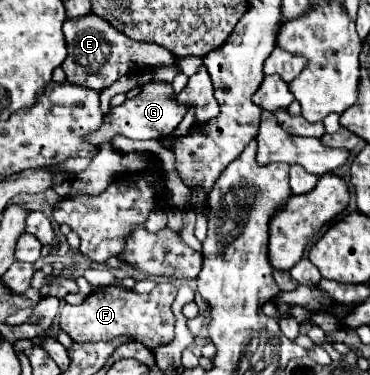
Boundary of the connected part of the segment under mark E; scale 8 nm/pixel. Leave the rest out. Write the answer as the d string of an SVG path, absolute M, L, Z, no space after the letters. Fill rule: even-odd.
M80 16L76 20L68 18L64 22L64 36L68 46L68 56L62 64L66 72L66 80L72 84L82 84L86 88L104 90L114 84L120 74L140 74L144 70L154 70L158 66L174 64L172 52L168 48L160 48L158 44L148 42L134 42L128 36L122 36L118 28L112 28L108 20L100 20L100 16Z

